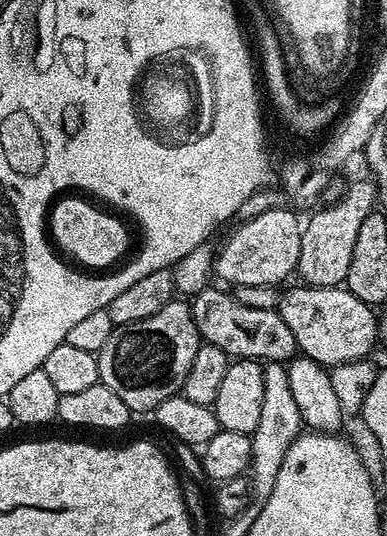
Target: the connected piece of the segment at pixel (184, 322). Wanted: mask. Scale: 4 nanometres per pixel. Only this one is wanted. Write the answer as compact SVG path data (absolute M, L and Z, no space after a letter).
M182 299L169 301L156 315L148 315L148 319L140 319L140 323L128 323L117 326L112 335L108 335L108 343L98 353L98 380L101 384L112 387L124 403L128 403L131 414L149 414L164 399L176 397L181 394L182 384L192 367L192 359L196 359L196 351L200 344L198 328L194 322L194 316L187 302Z

